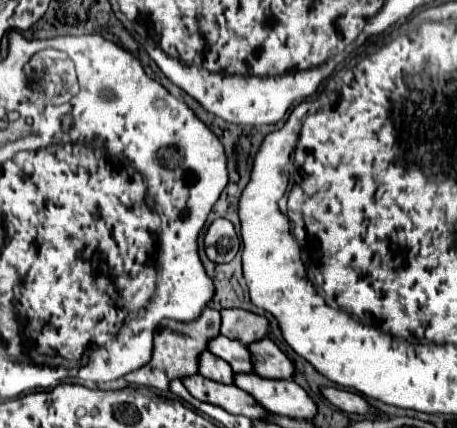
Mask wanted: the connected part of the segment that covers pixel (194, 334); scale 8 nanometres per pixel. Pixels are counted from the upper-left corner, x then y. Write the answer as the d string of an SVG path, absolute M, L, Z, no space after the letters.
M206 308L202 312L202 316L192 324L180 324L180 322L172 322L172 320L166 322L164 320L160 324L156 336L154 336L154 356L152 356L152 360L146 366L126 374L124 378L130 384L158 388L158 390L166 392L172 380L198 374L198 358L204 350L208 350L208 342L212 338L216 338L218 334L220 334L220 312L212 310L212 308Z

